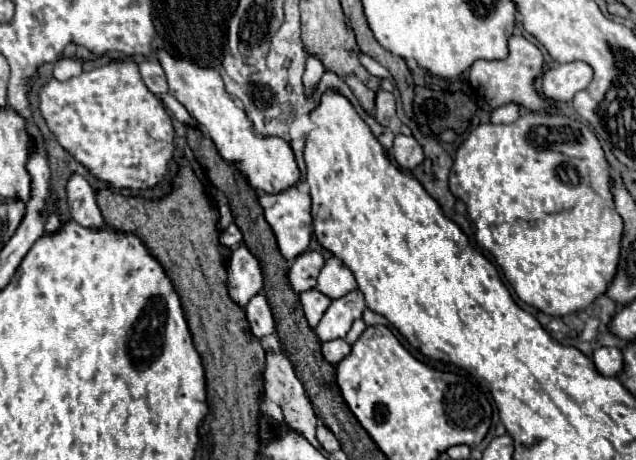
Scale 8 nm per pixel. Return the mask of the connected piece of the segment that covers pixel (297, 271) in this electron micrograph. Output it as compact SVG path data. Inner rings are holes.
M305 251L293 261L293 265L289 269L289 281L291 281L291 287L295 289L295 293L303 293L317 285L317 275L319 275L323 263L325 263L325 259L317 251Z

